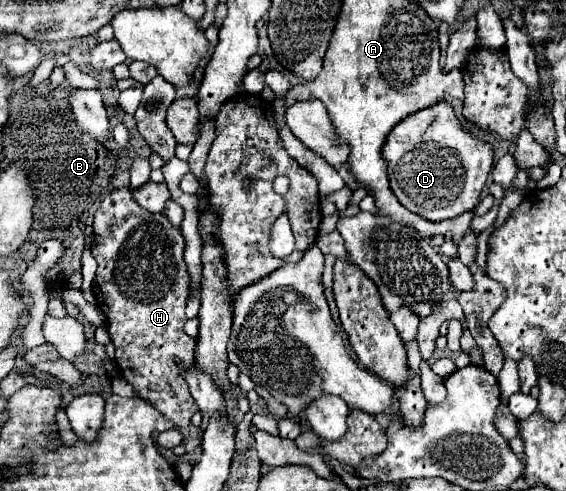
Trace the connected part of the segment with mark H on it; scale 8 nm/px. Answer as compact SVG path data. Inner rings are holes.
M117 188L113 190L109 196L103 198L99 210L95 212L95 220L93 220L93 234L99 238L97 240L97 246L91 248L91 254L93 258L97 260L97 274L95 274L95 280L93 280L93 292L97 296L97 306L99 310L105 314L105 320L107 320L107 332L111 336L111 342L115 344L115 366L119 370L119 374L135 388L137 396L147 400L151 406L155 406L157 410L161 410L176 427L187 428L191 424L191 416L199 410L195 400L191 400L191 392L187 388L187 380L183 380L183 374L179 372L177 368L177 360L185 362L185 364L191 364L195 360L195 338L189 338L185 332L183 332L183 326L185 326L185 306L187 306L187 298L189 298L189 274L187 274L187 266L185 266L185 260L183 260L183 250L185 250L185 240L183 240L183 234L179 228L175 228L169 218L163 214L163 212L147 212L145 208L141 208L133 198L131 198L131 190L129 188Z

